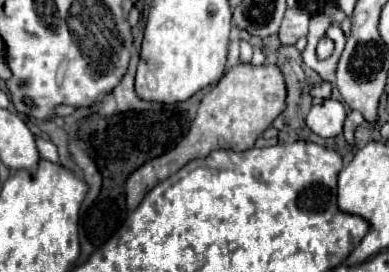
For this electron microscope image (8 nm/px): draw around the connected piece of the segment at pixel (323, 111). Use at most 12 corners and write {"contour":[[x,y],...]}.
{"contour":[[339,101],[311,107],[307,127],[319,137],[343,131],[345,107]]}

